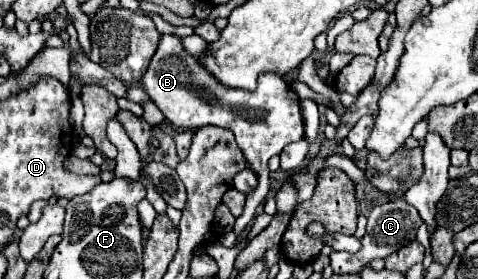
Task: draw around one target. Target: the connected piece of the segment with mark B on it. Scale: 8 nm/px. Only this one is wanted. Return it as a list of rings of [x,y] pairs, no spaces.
[[[175,34],[161,36],[159,48],[153,54],[147,72],[141,76],[139,86],[159,106],[169,124],[187,130],[197,130],[201,126],[213,124],[229,128],[235,134],[237,146],[241,148],[249,168],[257,174],[257,188],[247,194],[243,214],[233,226],[233,232],[241,234],[253,220],[257,208],[263,204],[269,192],[267,160],[275,154],[281,154],[287,144],[303,138],[303,116],[299,108],[299,96],[291,90],[287,82],[283,82],[281,76],[273,72],[261,74],[257,78],[255,90],[229,88],[221,84],[211,72],[207,74],[207,68],[199,62],[199,58],[187,54],[181,38]]]

